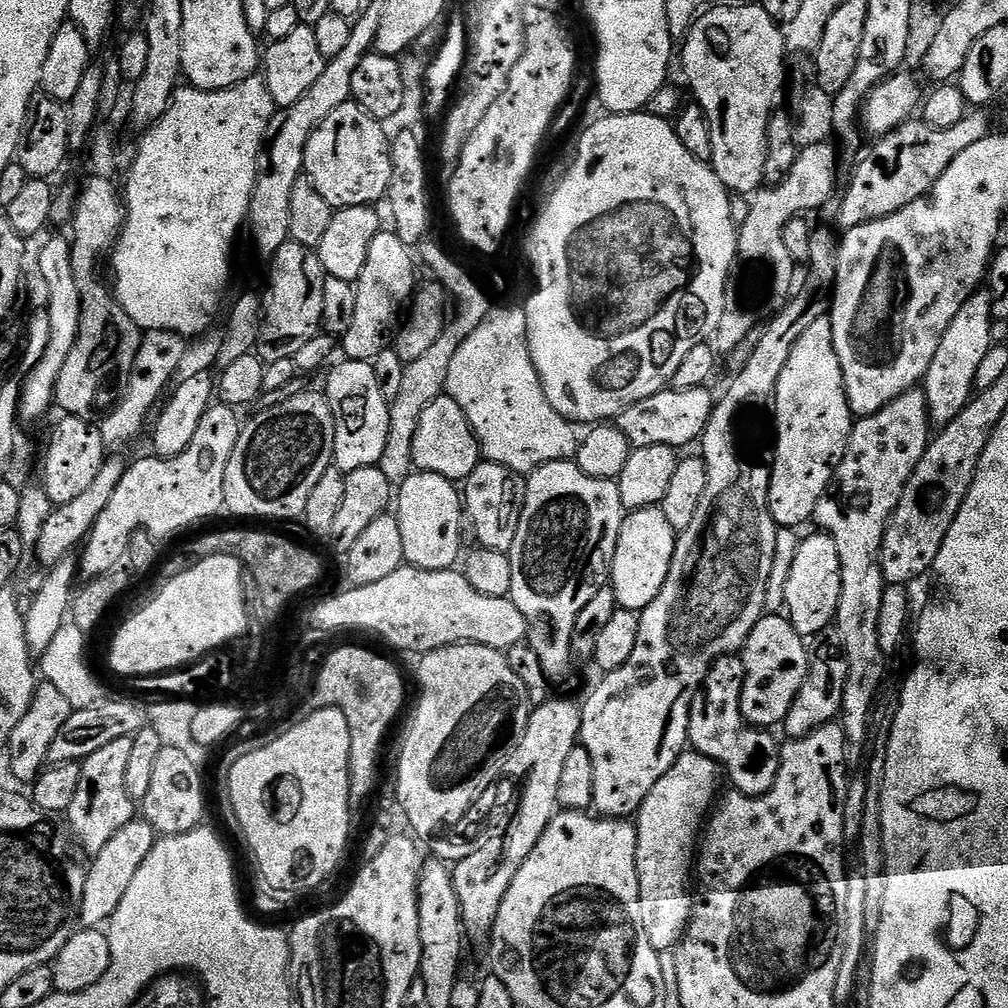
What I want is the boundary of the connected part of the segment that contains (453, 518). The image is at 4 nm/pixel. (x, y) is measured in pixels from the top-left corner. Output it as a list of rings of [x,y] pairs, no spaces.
[[[419,470],[413,471],[398,485],[398,495],[394,500],[394,515],[398,526],[402,526],[402,550],[405,561],[411,567],[430,570],[431,572],[446,572],[452,564],[461,559],[462,549],[459,540],[459,526],[465,510],[462,503],[462,492],[453,481],[442,478],[442,474],[430,474]]]

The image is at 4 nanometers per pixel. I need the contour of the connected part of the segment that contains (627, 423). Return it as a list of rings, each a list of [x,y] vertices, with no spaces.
[[[703,387],[685,392],[655,392],[652,397],[639,400],[620,413],[618,427],[626,434],[633,448],[669,444],[674,449],[683,449],[683,444],[688,444],[691,440],[699,441],[704,435],[704,428],[708,425],[714,407],[714,396],[708,391],[707,387]]]

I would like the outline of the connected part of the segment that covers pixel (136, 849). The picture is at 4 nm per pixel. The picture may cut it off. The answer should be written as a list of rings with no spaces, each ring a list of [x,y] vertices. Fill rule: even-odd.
[[[133,818],[126,822],[126,826],[122,826],[122,830],[118,830],[118,834],[114,834],[114,838],[110,838],[110,842],[106,842],[106,846],[102,846],[102,850],[94,853],[92,864],[87,865],[86,890],[82,894],[78,921],[80,928],[101,927],[111,919],[157,839],[158,834],[149,820]]]

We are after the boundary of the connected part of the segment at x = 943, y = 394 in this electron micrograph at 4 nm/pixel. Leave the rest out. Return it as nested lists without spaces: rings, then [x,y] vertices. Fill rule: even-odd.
[[[977,290],[972,297],[954,314],[954,322],[946,326],[946,334],[942,334],[942,342],[938,342],[938,354],[934,354],[934,362],[930,362],[930,370],[926,370],[922,381],[922,391],[928,407],[928,419],[933,425],[943,426],[954,422],[958,414],[970,403],[977,391],[976,375],[982,358],[992,348],[991,326],[992,304],[987,291]]]

